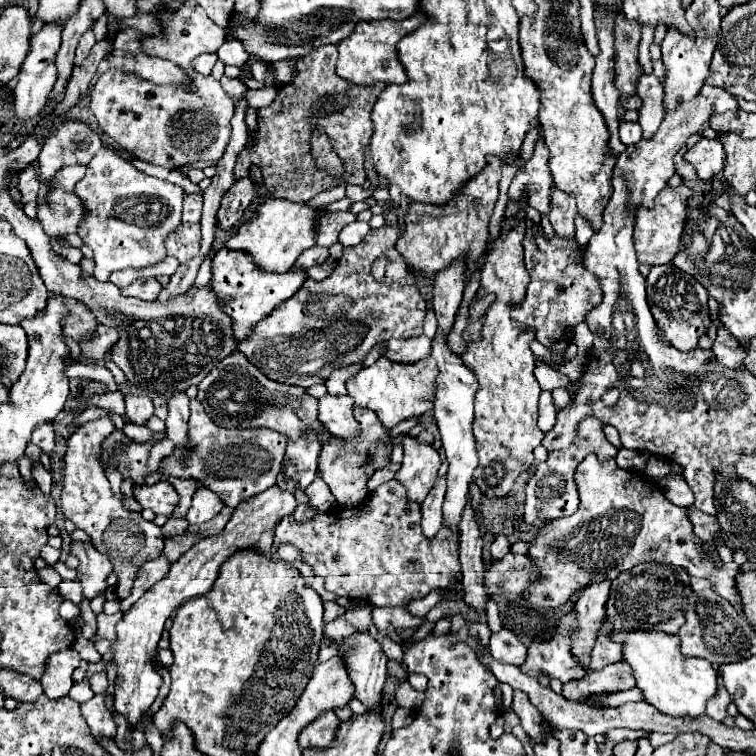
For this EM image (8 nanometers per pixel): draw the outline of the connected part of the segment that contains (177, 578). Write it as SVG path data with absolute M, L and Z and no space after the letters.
M271 486L269 490L255 494L253 498L249 498L249 502L241 502L241 506L237 506L233 510L227 526L219 534L201 538L195 546L191 546L177 562L171 564L167 578L159 580L149 592L145 592L117 622L117 626L115 626L117 638L113 642L113 664L117 666L115 676L121 682L117 682L115 690L113 690L113 708L121 716L125 716L129 722L129 734L125 734L125 738L131 738L133 726L137 726L141 716L149 712L149 708L159 692L159 686L163 682L163 678L159 674L161 662L157 660L159 658L157 642L161 638L163 624L167 622L167 618L185 600L201 596L201 594L205 594L205 590L211 590L215 578L219 576L221 564L237 550L243 550L247 546L257 546L263 554L269 552L273 546L275 526L285 516L293 514L295 506L297 506L295 496L277 486Z

